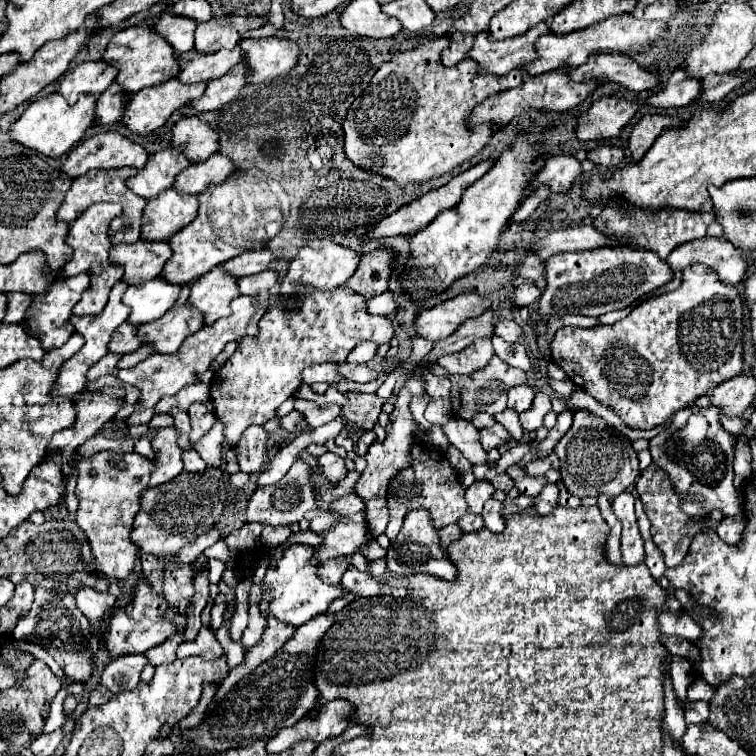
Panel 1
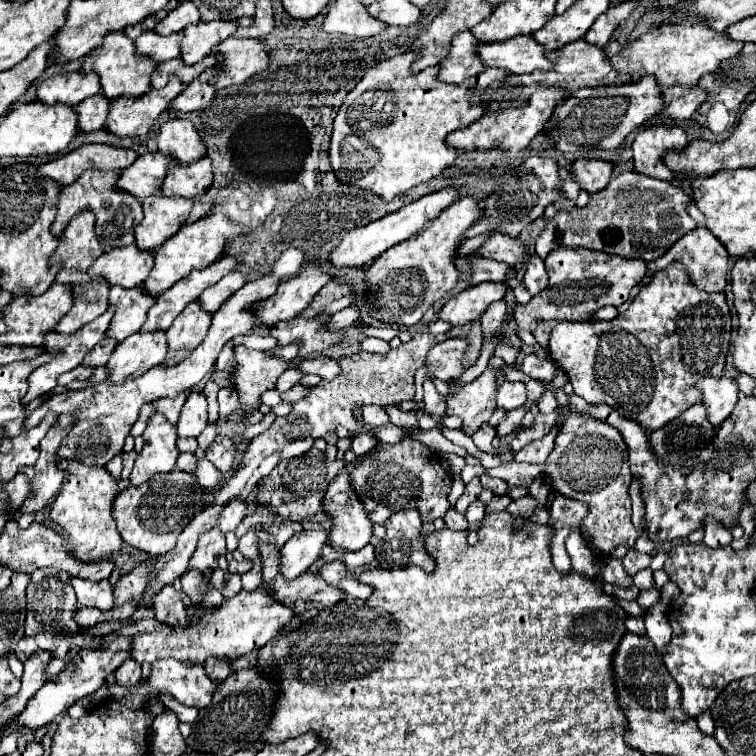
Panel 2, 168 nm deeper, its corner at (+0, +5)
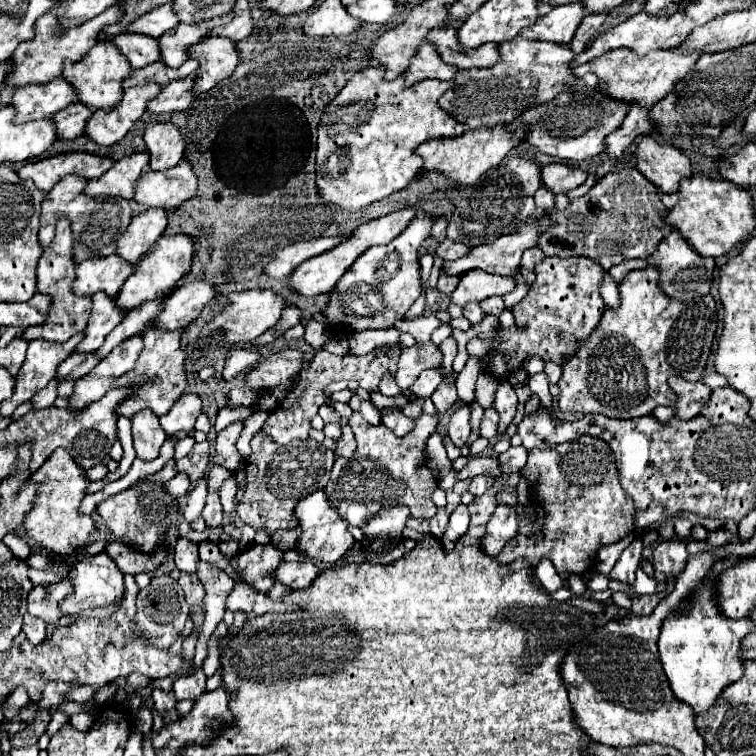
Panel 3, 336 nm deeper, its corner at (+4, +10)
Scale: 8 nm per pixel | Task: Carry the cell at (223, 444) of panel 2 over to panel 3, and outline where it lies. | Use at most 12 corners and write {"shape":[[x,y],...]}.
{"shape":[[199,442],[177,460],[193,484],[207,476],[209,442]]}

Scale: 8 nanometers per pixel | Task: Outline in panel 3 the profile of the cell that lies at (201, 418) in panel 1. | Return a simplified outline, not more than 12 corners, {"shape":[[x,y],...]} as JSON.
{"shape":[[183,394],[161,416],[163,430],[173,436],[191,432],[201,414],[201,398]]}

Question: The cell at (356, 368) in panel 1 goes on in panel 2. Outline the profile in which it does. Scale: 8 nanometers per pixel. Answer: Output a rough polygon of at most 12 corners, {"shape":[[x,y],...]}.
{"shape":[[307,357],[297,369],[331,379],[339,375],[337,359]]}

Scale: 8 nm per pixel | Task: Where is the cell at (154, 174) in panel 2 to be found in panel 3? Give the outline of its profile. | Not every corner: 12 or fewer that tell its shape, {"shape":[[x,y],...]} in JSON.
{"shape":[[149,156],[121,158],[101,178],[89,180],[87,196],[133,200],[135,180],[149,170]]}

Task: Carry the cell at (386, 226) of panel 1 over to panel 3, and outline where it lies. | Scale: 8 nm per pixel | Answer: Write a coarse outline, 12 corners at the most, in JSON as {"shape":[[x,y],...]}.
{"shape":[[403,208],[351,232],[343,244],[305,260],[291,286],[315,296],[371,246],[389,244],[417,216]]}

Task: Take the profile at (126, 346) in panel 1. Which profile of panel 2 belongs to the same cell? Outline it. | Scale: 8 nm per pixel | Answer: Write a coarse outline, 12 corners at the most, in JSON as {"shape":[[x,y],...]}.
{"shape":[[105,337],[83,359],[85,367],[101,367],[109,361],[115,345]]}

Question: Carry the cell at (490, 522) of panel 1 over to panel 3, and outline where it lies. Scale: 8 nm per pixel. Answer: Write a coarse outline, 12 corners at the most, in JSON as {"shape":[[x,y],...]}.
{"shape":[[459,504],[443,534],[447,552],[465,536],[471,514]]}

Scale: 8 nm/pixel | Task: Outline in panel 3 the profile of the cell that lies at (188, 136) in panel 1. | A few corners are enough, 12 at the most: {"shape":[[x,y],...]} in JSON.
{"shape":[[173,122],[143,134],[151,170],[177,166],[187,142]]}

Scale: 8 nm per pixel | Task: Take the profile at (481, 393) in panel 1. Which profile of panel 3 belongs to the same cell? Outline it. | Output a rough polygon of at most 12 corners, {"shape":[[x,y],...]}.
{"shape":[[459,402],[447,432],[463,446],[471,434],[471,406]]}

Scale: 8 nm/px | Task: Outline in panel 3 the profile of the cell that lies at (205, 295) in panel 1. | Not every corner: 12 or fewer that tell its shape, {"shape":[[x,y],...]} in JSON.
{"shape":[[183,328],[143,334],[135,368],[115,386],[139,390],[119,416],[171,410],[185,392]]}

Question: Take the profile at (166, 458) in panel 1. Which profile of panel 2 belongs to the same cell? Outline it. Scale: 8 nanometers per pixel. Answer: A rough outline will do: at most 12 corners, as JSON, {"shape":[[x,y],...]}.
{"shape":[[149,417],[143,451],[129,477],[141,485],[173,471],[179,455],[175,427]]}

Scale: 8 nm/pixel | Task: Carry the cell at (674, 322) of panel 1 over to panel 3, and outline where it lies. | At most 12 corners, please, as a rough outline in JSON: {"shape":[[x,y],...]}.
{"shape":[[657,268],[563,364],[559,412],[639,418],[701,380],[711,294],[681,302]]}

